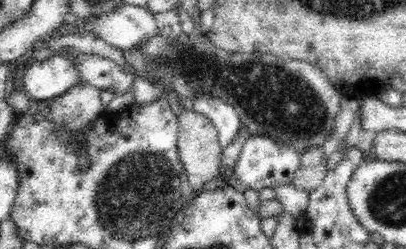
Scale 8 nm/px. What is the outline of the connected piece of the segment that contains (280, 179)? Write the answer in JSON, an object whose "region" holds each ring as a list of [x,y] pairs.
{"region":[[[251,136],[243,143],[237,162],[234,164],[231,184],[242,191],[249,188],[260,191],[264,188],[289,185],[299,168],[300,158],[301,154],[290,145],[275,142],[268,136]]]}

